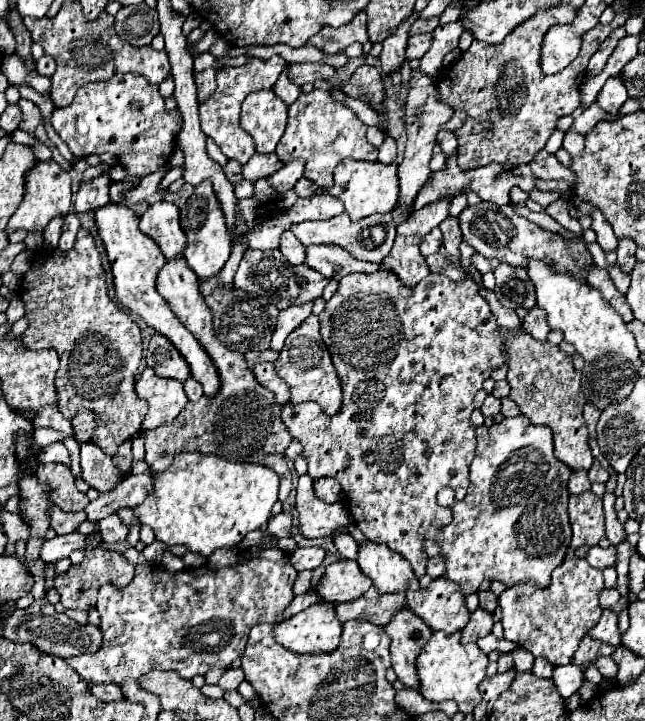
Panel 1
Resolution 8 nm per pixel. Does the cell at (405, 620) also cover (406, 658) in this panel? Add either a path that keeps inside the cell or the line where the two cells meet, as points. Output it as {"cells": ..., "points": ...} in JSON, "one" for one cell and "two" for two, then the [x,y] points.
{"cells":"one","points":[[404,640]]}

